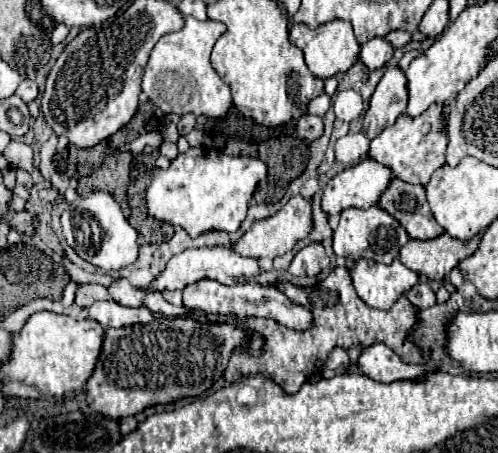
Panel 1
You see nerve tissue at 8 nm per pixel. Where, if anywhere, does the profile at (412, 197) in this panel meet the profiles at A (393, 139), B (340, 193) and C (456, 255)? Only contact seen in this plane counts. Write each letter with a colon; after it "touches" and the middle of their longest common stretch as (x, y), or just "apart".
A: touches (408, 182)
B: touches (383, 190)
C: touches (427, 238)

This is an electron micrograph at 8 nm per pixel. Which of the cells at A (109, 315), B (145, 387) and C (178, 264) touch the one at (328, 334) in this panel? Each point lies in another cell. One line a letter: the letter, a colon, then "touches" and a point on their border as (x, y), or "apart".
A: touches (137, 307)
B: touches (215, 323)
C: touches (150, 291)

